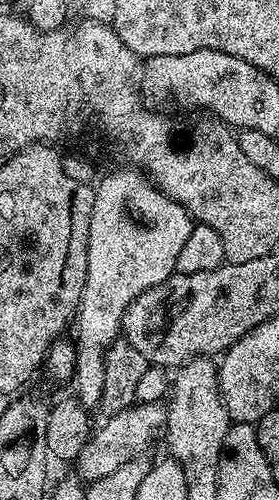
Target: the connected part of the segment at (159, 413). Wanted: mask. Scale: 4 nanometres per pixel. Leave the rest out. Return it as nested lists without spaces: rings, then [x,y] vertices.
[[[161,402],[134,404],[126,411],[118,411],[107,418],[104,426],[97,428],[89,437],[86,447],[76,456],[74,468],[81,473],[85,482],[91,483],[98,479],[106,479],[106,475],[114,475],[118,467],[137,460],[152,445],[156,436],[161,436],[168,420],[167,408]]]

